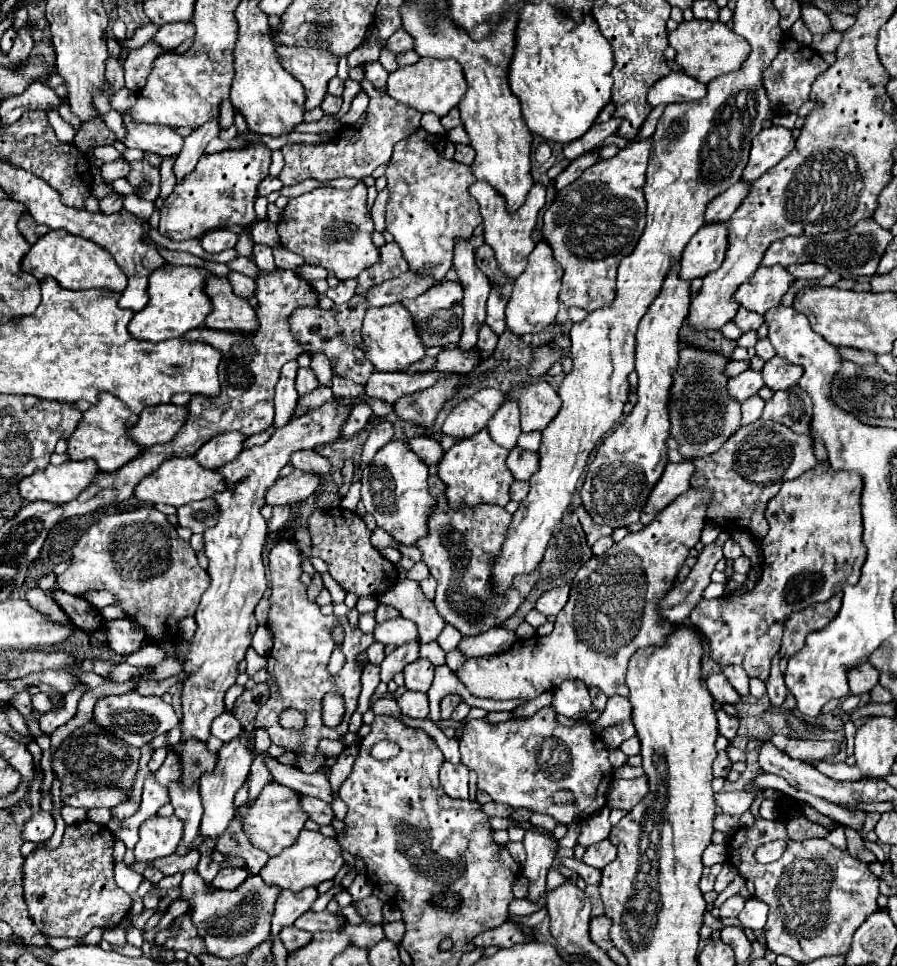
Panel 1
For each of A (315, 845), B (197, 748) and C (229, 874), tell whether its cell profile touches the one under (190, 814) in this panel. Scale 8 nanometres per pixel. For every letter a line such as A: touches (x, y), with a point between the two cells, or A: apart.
A: apart
B: touches (187, 785)
C: apart

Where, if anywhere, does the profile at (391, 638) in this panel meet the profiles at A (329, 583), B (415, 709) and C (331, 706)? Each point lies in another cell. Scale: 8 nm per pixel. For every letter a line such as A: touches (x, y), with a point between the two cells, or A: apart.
A: apart
B: apart
C: apart

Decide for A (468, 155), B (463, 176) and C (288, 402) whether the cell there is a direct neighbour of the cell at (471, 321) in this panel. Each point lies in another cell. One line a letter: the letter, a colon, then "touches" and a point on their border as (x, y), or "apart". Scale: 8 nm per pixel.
A: apart
B: touches (454, 249)
C: apart

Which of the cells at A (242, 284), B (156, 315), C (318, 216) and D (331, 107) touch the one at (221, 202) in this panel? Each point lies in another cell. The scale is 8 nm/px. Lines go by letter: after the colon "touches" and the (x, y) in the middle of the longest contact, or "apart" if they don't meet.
A: apart
B: apart
C: apart
D: apart

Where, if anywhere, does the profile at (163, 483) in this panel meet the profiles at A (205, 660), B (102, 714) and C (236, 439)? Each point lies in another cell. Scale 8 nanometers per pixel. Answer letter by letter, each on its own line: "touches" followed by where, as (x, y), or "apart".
A: touches (224, 480)
B: apart
C: touches (203, 465)

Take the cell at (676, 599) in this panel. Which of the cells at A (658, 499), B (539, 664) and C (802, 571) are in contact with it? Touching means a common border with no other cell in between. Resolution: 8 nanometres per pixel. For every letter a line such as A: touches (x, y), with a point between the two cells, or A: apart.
A: apart
B: touches (659, 610)
C: touches (692, 609)

